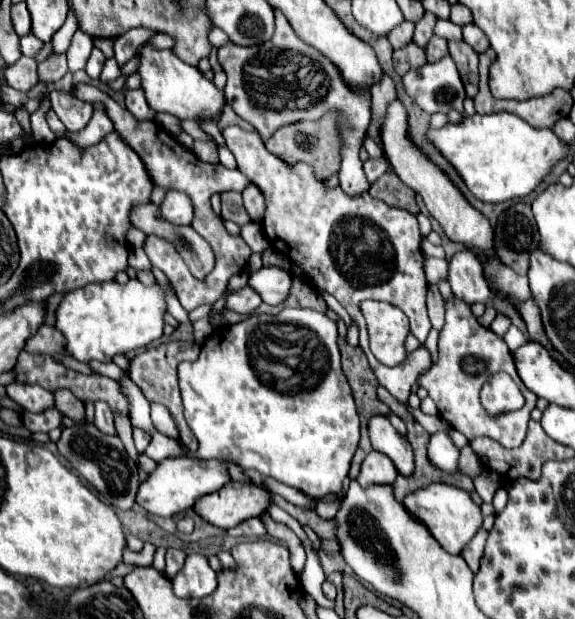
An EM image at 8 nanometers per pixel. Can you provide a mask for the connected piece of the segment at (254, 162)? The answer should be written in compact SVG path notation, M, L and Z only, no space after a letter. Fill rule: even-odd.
M228 126L222 136L238 162L238 170L250 178L250 182L256 184L266 198L262 228L272 246L286 254L292 262L298 262L314 286L328 290L348 310L360 326L360 346L380 386L390 390L400 402L408 402L410 388L414 386L418 372L424 372L432 361L424 346L430 332L430 320L426 314L428 282L422 270L424 258L420 252L420 230L416 218L402 208L392 208L372 198L370 192L348 196L340 186L328 188L314 176L314 168L310 164L288 164L268 152L258 132ZM364 300L396 304L410 320L410 332L422 344L402 364L384 366L370 352L366 320L360 312L360 302Z

